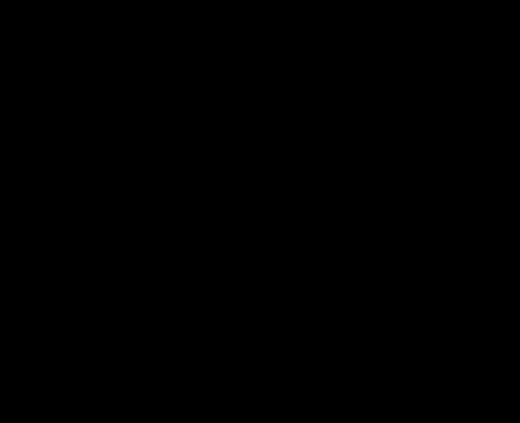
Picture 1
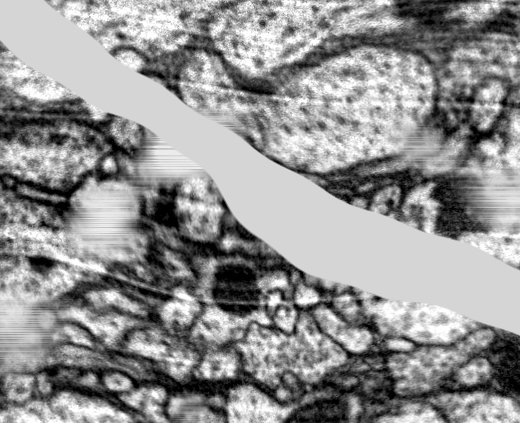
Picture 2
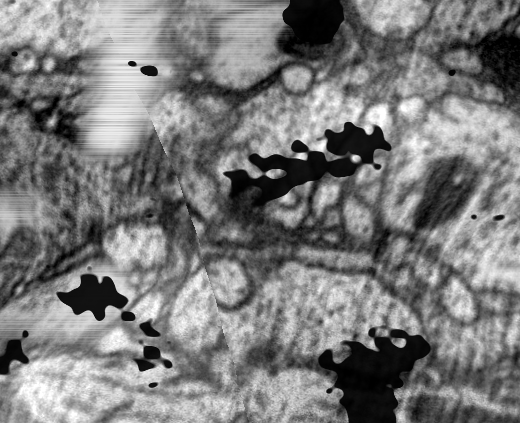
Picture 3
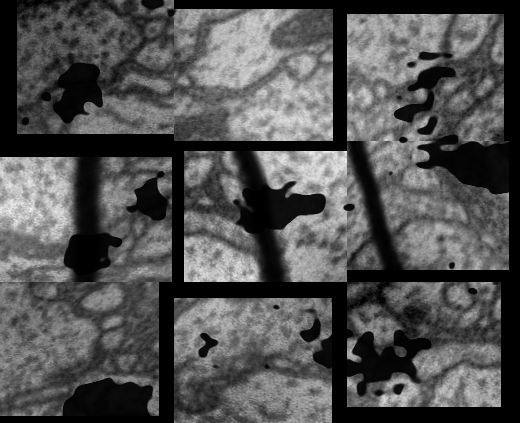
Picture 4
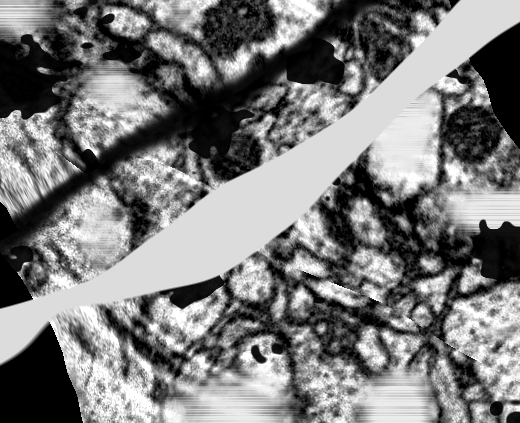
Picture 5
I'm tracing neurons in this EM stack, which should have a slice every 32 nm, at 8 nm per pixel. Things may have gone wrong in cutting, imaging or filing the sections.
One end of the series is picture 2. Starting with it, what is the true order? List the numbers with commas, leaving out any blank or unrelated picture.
2, 5, 3, 4

